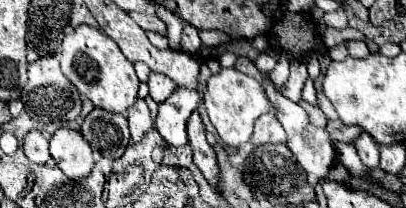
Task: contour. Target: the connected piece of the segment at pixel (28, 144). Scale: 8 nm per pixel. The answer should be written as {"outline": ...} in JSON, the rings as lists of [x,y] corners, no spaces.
{"outline":[[[33,129],[33,131],[29,131],[29,133],[25,135],[25,139],[23,139],[23,149],[25,149],[25,155],[29,157],[31,163],[43,165],[43,163],[47,163],[47,161],[51,159],[51,155],[49,155],[49,141],[47,141],[47,137],[45,137],[41,131],[37,131],[37,129]]]}

